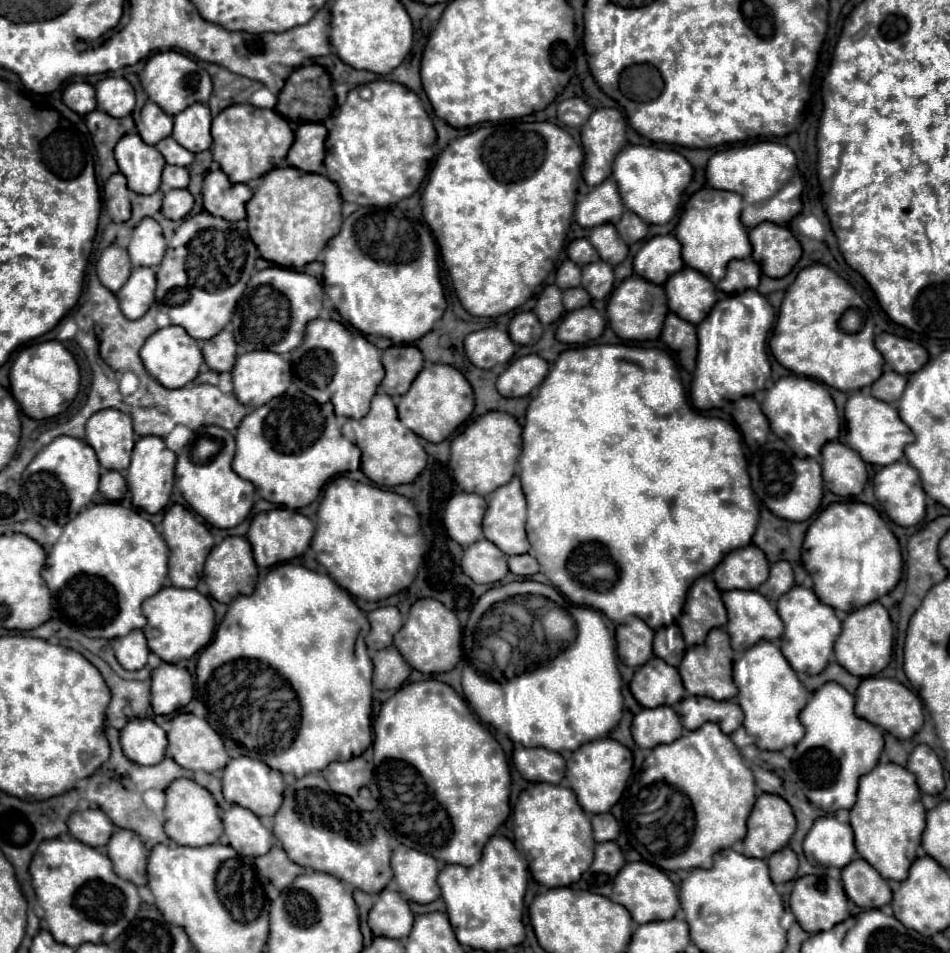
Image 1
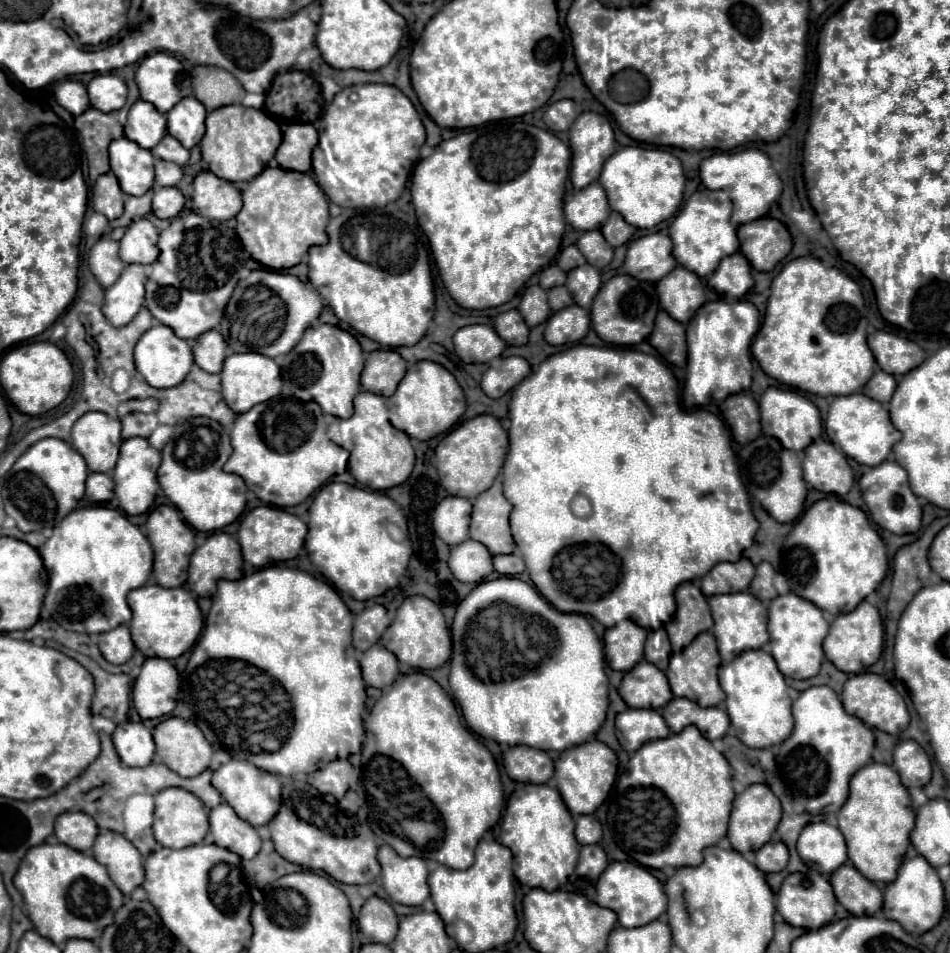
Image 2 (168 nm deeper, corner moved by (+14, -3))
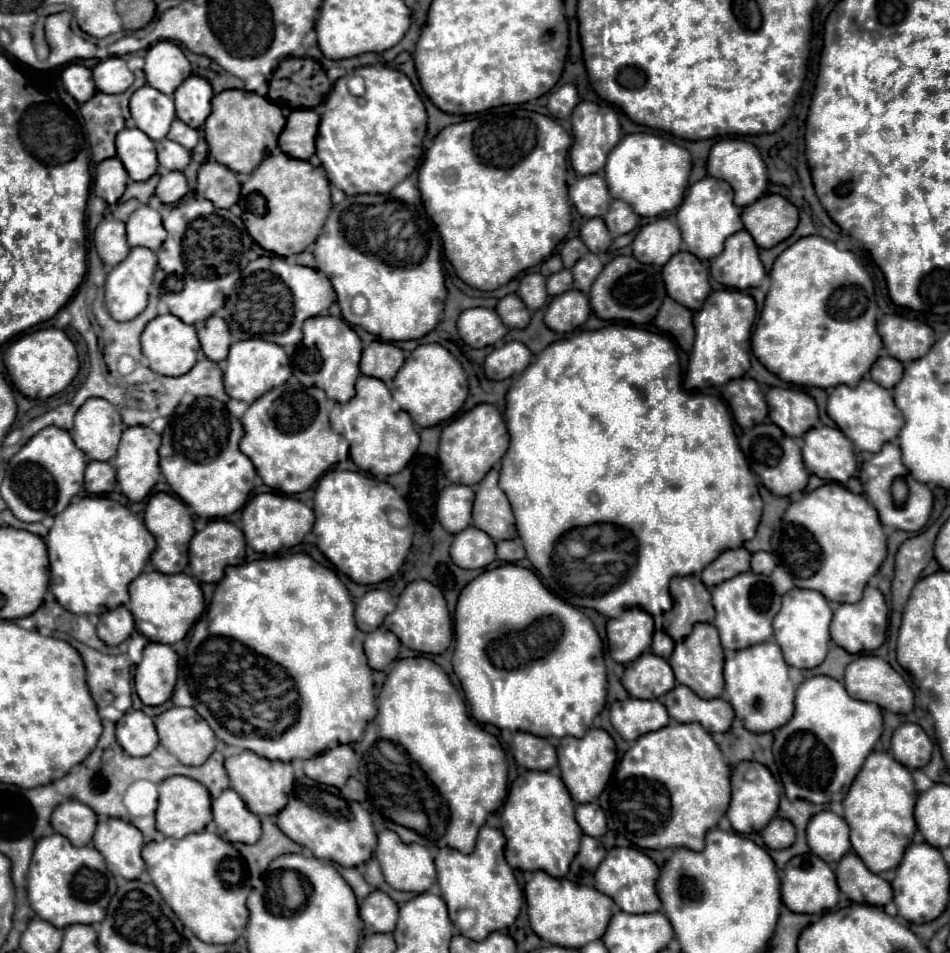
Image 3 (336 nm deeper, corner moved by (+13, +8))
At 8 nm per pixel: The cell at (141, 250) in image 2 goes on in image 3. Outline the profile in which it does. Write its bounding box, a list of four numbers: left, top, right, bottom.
[126,205,166,251]

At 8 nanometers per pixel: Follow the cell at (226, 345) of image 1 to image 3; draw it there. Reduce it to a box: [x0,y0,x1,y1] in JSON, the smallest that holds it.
[198,315,232,363]

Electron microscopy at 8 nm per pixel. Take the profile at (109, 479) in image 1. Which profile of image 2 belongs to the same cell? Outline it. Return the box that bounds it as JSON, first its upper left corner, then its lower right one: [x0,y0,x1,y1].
[85,472,113,502]

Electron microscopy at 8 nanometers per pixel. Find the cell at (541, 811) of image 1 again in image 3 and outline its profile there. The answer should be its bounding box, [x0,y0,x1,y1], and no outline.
[500,771,582,877]

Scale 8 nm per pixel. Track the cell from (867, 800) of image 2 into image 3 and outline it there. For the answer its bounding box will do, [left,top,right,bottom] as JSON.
[842,751,916,873]

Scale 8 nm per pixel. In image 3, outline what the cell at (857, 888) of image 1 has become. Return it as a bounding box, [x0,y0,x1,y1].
[836,851,892,907]

